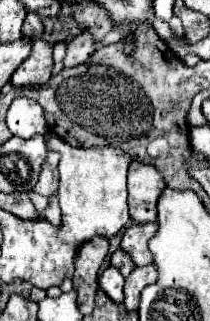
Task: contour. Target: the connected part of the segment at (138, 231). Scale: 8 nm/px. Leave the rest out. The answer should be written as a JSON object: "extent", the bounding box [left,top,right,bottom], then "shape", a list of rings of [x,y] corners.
{"extent":[120,223,158,267],"shape":[[[146,223],[146,225],[130,225],[122,237],[120,249],[130,255],[136,267],[144,267],[146,263],[152,263],[152,255],[148,251],[148,239],[156,233],[158,223]]]}

